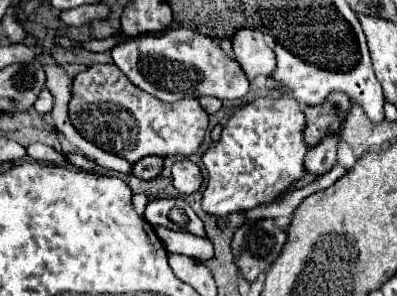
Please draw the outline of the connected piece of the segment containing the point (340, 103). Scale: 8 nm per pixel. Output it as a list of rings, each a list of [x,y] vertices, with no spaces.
[[[332,94],[326,104],[320,106],[308,106],[304,110],[306,114],[306,144],[316,146],[326,134],[340,132],[342,130],[342,110],[350,106],[348,96],[344,94]]]

